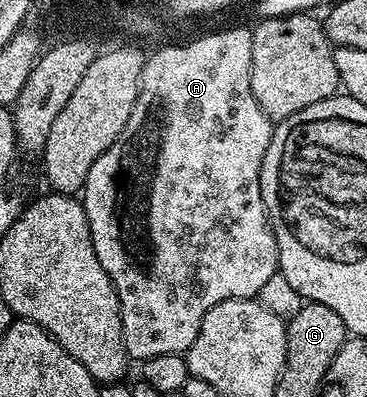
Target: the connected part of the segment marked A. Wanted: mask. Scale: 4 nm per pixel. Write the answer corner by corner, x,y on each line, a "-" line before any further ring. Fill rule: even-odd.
249,27
226,28
223,32
207,31
198,40
177,42
178,44
170,44
167,48
158,48
154,53
151,51
142,71
136,106
132,106
132,114
124,130
120,130
120,138
116,138
116,142
112,142
112,146
108,146
108,150
104,150
104,154
100,154
96,162
92,162
92,170
88,170
86,187
80,193
82,208
88,218
96,258
100,258
100,266
104,266
118,295
126,354
131,361
141,362
156,358
156,354
185,354
192,342
196,342
196,334
200,334
200,322
204,322
204,314
208,314
212,306
216,306
221,300
248,300
257,297
264,282
268,282
268,278
272,278
272,274
278,271
276,238
270,228
270,219
266,216
260,190
260,170
264,154
268,150
272,121
264,114
264,110
260,110
252,94
250,33

